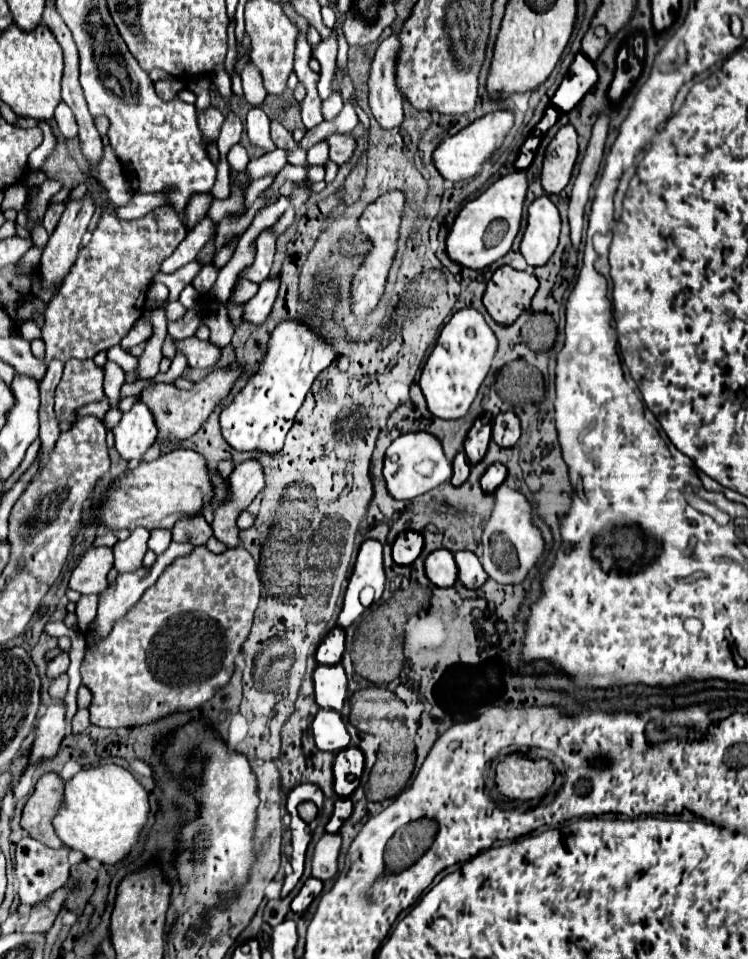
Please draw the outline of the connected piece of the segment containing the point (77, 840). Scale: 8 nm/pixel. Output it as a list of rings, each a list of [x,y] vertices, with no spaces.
[[[105,764],[95,768],[85,768],[77,772],[67,784],[65,784],[65,800],[53,818],[53,826],[57,836],[63,840],[65,846],[83,852],[89,860],[95,858],[103,864],[117,864],[139,842],[139,834],[149,818],[149,794],[147,790],[133,778],[133,774],[117,764]]]

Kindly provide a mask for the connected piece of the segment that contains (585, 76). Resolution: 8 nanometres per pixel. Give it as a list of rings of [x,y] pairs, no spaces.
[[[579,52],[553,96],[553,106],[559,108],[561,112],[569,112],[581,102],[581,98],[593,88],[595,82],[597,82],[595,64],[587,56],[583,56],[583,52]]]

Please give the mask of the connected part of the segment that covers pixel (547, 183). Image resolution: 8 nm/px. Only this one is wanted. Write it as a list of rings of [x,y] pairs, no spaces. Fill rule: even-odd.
[[[567,124],[555,134],[545,152],[541,184],[547,194],[559,194],[567,186],[577,154],[577,132],[571,124]]]

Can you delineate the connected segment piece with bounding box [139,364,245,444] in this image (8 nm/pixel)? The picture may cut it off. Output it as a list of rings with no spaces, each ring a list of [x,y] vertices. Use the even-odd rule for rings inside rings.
[[[241,364],[237,368],[229,368],[229,366],[213,368],[191,390],[179,390],[173,384],[153,384],[153,386],[145,388],[139,398],[147,404],[147,408],[151,410],[151,414],[155,418],[155,424],[157,424],[157,430],[159,430],[155,444],[161,444],[165,440],[181,442],[181,440],[191,438],[207,422],[207,418],[213,412],[213,408],[219,406],[221,400],[227,398],[227,394],[231,392],[235,380],[243,374],[243,368],[245,368],[245,364]]]

